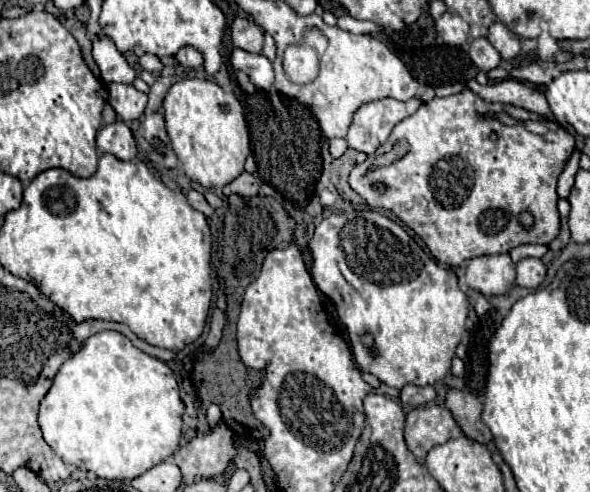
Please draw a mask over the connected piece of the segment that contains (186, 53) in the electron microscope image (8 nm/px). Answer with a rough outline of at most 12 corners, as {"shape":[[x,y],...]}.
{"shape":[[183,47],[175,53],[177,63],[183,67],[203,65],[201,53]]}

